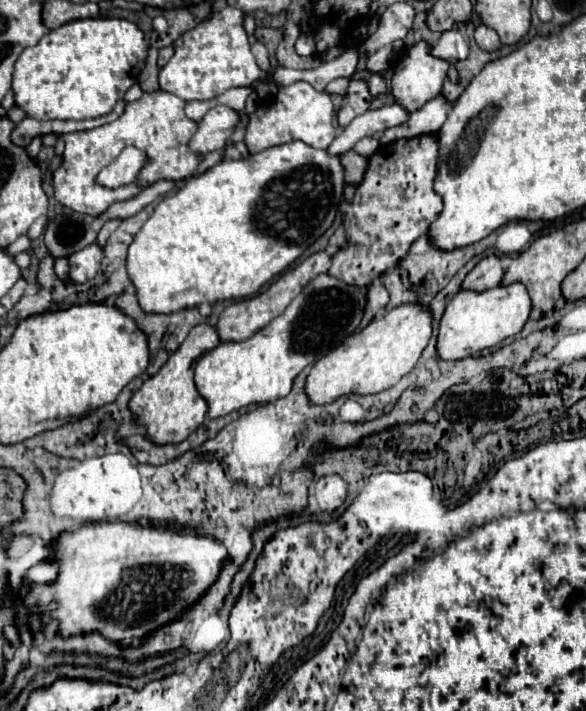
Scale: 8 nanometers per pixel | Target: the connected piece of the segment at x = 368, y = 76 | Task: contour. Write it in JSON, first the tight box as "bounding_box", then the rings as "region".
{"bounding_box":[352,70,386,96],"region":[[[362,70],[362,72],[356,72],[352,78],[364,78],[368,82],[368,88],[370,88],[372,96],[378,96],[378,94],[386,92],[386,80],[380,74],[372,74],[368,70]]]}

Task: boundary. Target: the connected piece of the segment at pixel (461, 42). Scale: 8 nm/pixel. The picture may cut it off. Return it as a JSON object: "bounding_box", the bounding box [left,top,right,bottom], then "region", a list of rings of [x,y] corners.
{"bounding_box":[432,30,468,62],"region":[[[448,30],[448,32],[442,32],[438,42],[432,46],[432,56],[448,62],[464,60],[468,56],[468,44],[458,30]]]}

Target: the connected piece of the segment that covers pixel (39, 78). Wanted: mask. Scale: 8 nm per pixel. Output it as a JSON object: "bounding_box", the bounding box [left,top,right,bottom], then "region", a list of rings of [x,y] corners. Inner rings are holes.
{"bounding_box":[12,18,148,120],"region":[[[84,18],[68,22],[56,30],[50,30],[36,46],[26,48],[16,64],[12,76],[14,104],[36,120],[82,120],[108,114],[114,104],[124,98],[126,90],[138,82],[138,74],[144,70],[148,56],[148,44],[142,30],[128,20],[116,18]]]}

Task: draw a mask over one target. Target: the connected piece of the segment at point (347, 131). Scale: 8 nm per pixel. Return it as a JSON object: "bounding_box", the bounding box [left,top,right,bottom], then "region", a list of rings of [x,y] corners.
{"bounding_box":[328,104,408,156],"region":[[[388,104],[382,106],[378,110],[368,110],[362,116],[354,118],[336,138],[334,142],[328,146],[328,154],[332,156],[342,156],[348,150],[354,148],[354,144],[364,138],[364,136],[374,136],[374,132],[384,132],[386,128],[392,126],[400,126],[408,120],[408,112],[398,106],[398,104]]]}

